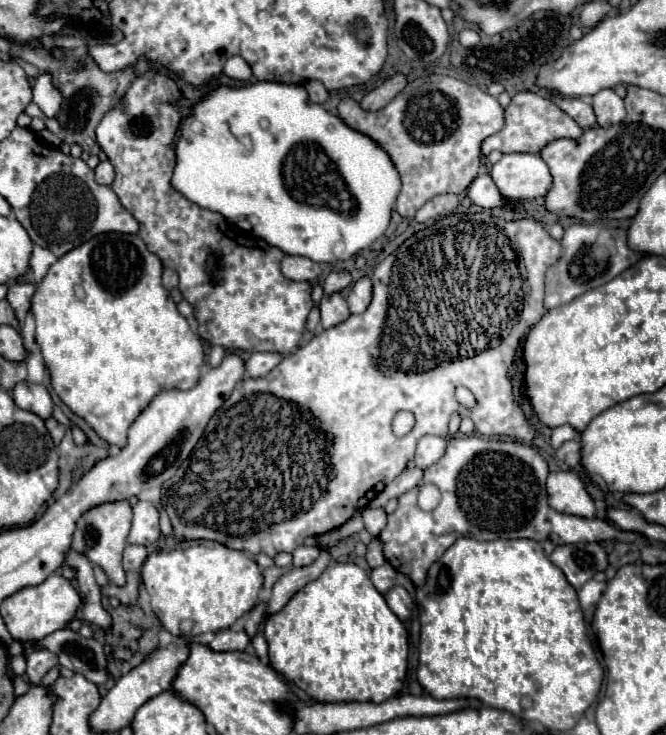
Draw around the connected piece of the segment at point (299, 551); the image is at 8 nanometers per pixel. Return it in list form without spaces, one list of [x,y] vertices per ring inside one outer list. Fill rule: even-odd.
[[[301,545],[293,551],[293,565],[295,567],[305,567],[309,563],[313,563],[317,559],[317,555],[321,553],[319,547],[307,547],[307,545]]]

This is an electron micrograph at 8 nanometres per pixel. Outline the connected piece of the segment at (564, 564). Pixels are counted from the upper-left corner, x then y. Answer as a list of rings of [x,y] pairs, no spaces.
[[[599,543],[557,545],[549,559],[565,573],[575,589],[581,589],[597,571],[607,567],[607,555]]]

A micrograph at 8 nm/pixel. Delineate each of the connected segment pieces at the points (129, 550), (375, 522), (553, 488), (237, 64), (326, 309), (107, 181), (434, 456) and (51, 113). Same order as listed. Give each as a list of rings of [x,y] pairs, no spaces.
[[[127,545],[123,551],[123,569],[125,571],[139,571],[143,561],[147,559],[147,549],[141,545]]]
[[[367,507],[363,511],[363,523],[365,523],[365,529],[371,533],[371,535],[379,535],[383,531],[383,527],[387,525],[387,515],[381,507],[373,509],[373,507]]]
[[[557,471],[547,477],[549,505],[567,515],[595,517],[595,501],[585,491],[585,479],[573,471]]]
[[[235,55],[225,63],[225,75],[231,79],[237,79],[237,81],[247,81],[253,77],[251,67],[245,63],[245,59],[241,55]]]
[[[333,293],[333,295],[323,297],[319,303],[319,311],[321,311],[321,327],[323,329],[335,327],[337,323],[345,321],[351,315],[347,301],[343,299],[341,293]]]
[[[101,161],[95,169],[95,179],[99,185],[111,185],[115,179],[115,169],[109,161]]]
[[[425,435],[417,445],[415,465],[421,469],[431,467],[433,463],[437,463],[437,459],[441,459],[441,455],[445,455],[445,447],[447,447],[447,441],[443,437]]]
[[[39,75],[33,87],[33,101],[45,113],[45,117],[55,117],[61,105],[61,95],[51,83],[51,75]]]

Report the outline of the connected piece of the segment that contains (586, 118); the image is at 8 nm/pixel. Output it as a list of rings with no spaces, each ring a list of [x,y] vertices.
[[[553,93],[549,99],[557,104],[557,107],[561,107],[569,117],[573,117],[575,123],[577,123],[581,129],[589,129],[589,127],[595,127],[595,125],[597,125],[595,115],[593,115],[593,107],[591,107],[589,103],[585,103],[583,99],[556,96],[557,95]]]

